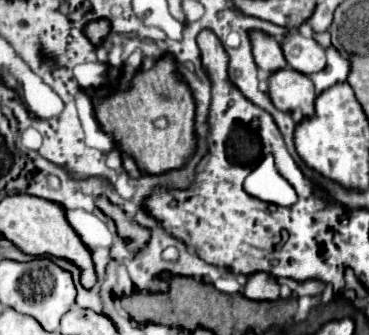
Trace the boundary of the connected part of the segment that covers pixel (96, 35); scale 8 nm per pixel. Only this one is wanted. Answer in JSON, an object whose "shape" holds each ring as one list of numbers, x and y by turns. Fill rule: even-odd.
{"shape":[[106,18,94,20,86,24,86,38,90,38,90,42,94,42,96,46,100,46,110,34,110,22]]}

